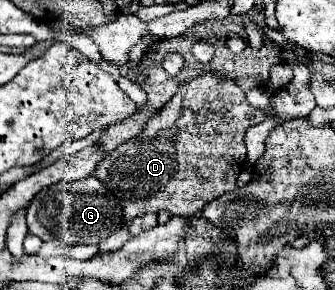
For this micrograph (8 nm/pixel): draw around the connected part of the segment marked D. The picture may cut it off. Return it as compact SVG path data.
M205 73L193 81L179 85L173 99L159 111L151 121L147 121L139 137L131 137L115 151L111 151L95 169L95 177L103 181L109 189L119 189L115 195L125 203L125 219L133 219L145 213L159 213L161 209L171 211L173 215L191 217L201 211L209 201L221 197L227 191L233 191L237 185L237 175L241 165L245 165L245 131L251 125L263 121L263 113L253 109L245 99L245 93L231 81L215 73Z

